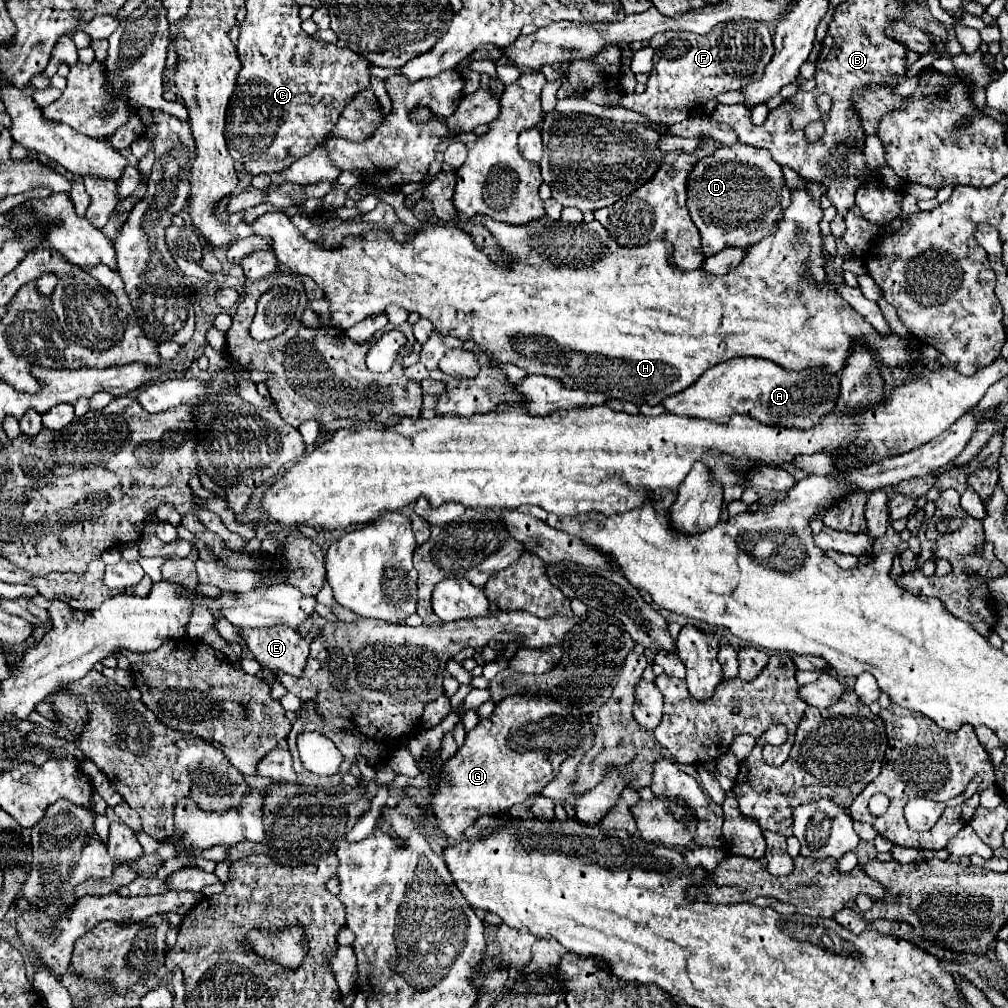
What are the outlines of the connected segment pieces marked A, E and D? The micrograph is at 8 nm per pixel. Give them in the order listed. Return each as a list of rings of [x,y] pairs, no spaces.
[[[731,359],[729,363],[719,363],[717,367],[709,367],[693,387],[687,387],[685,391],[667,397],[663,405],[669,413],[681,415],[681,417],[697,417],[697,419],[711,419],[715,423],[727,423],[733,415],[753,415],[759,423],[769,423],[771,427],[813,427],[825,411],[833,411],[837,405],[841,391],[839,375],[829,375],[825,367],[807,367],[805,371],[785,371],[783,367],[777,367],[775,363],[769,363],[765,359]]]
[[[289,625],[265,629],[241,629],[241,637],[257,663],[271,671],[301,677],[309,657],[309,641]]]
[[[729,145],[721,159],[701,159],[693,165],[693,171],[687,179],[687,209],[701,233],[705,257],[715,255],[727,245],[733,247],[751,247],[761,241],[765,235],[773,235],[783,219],[785,207],[791,203],[791,187],[783,179],[783,169],[773,161],[769,151],[757,149],[751,145]]]

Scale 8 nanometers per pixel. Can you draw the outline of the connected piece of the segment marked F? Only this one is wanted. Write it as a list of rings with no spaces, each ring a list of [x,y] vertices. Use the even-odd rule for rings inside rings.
[[[733,19],[729,23],[719,23],[707,35],[667,31],[653,35],[649,45],[655,49],[655,59],[647,89],[641,95],[633,93],[621,97],[621,105],[637,111],[653,123],[665,125],[687,119],[693,107],[704,105],[719,93],[729,91],[729,79],[733,91],[741,89],[745,83],[753,83],[753,79],[761,79],[761,71],[765,71],[769,59],[773,59],[771,31],[767,23],[753,19]]]

